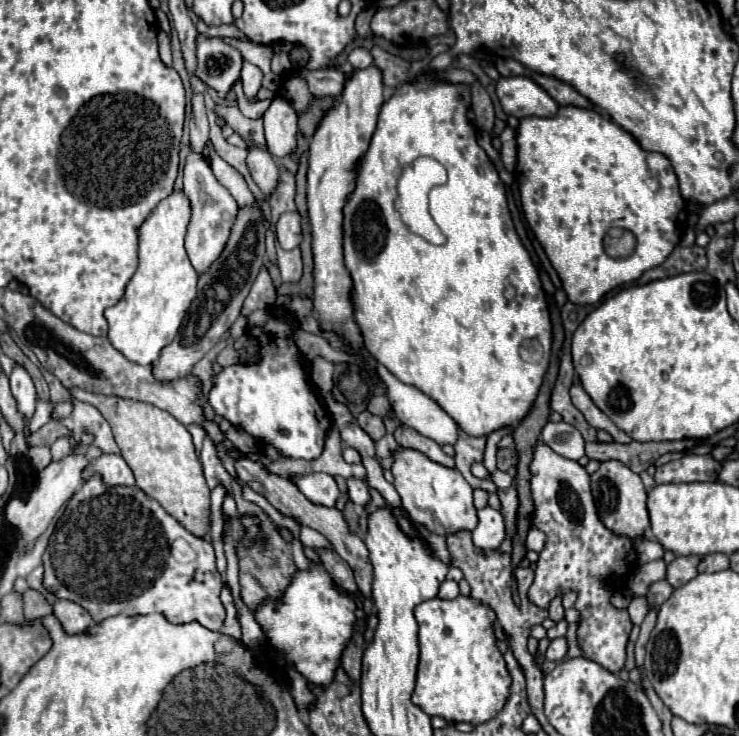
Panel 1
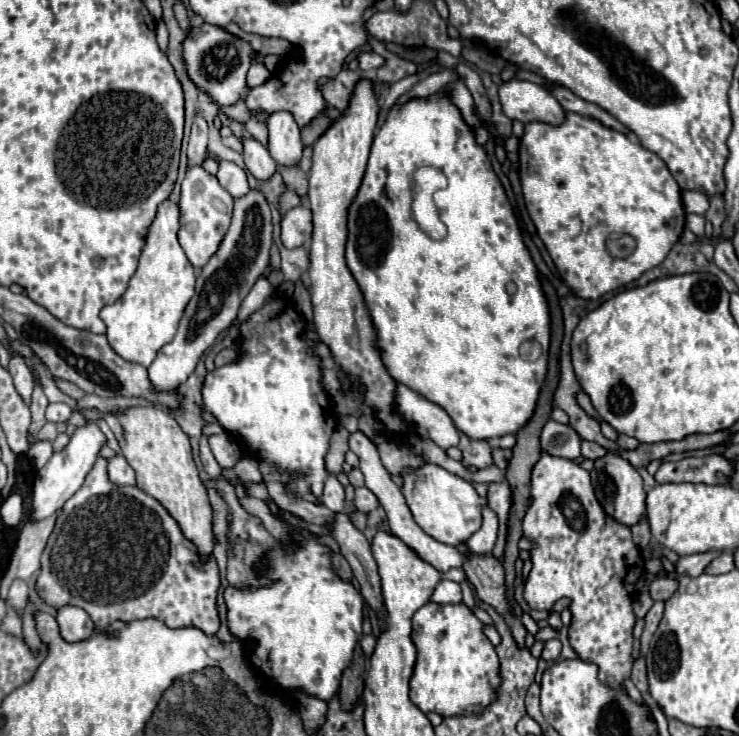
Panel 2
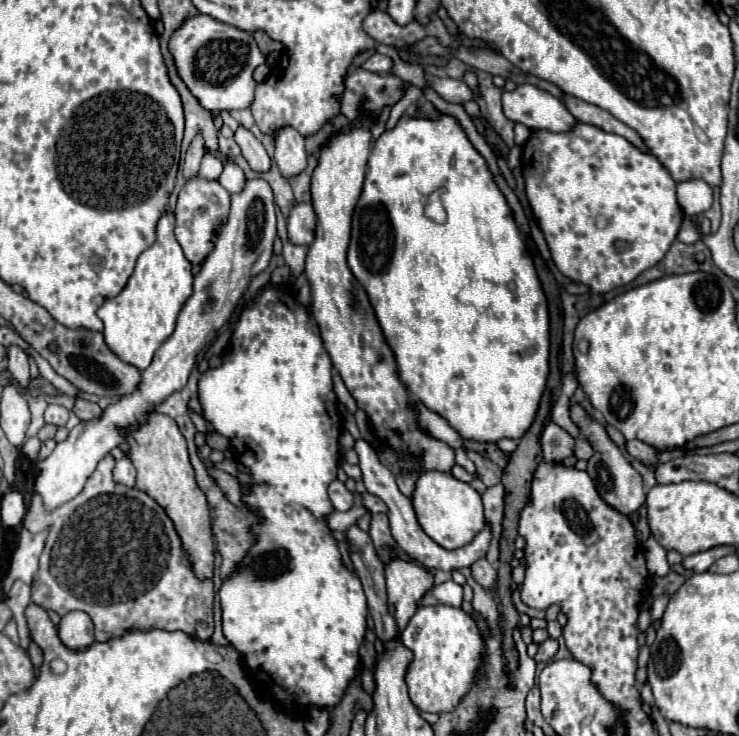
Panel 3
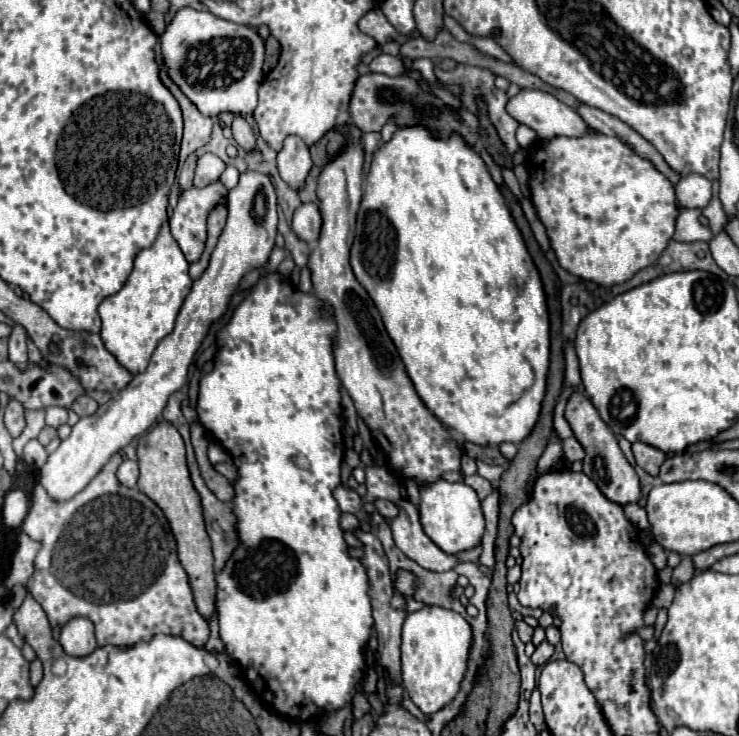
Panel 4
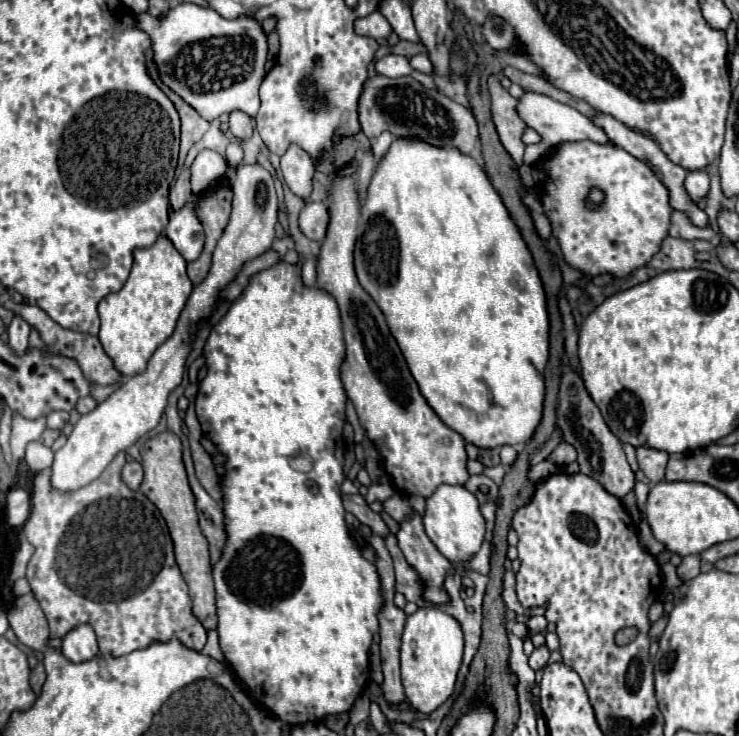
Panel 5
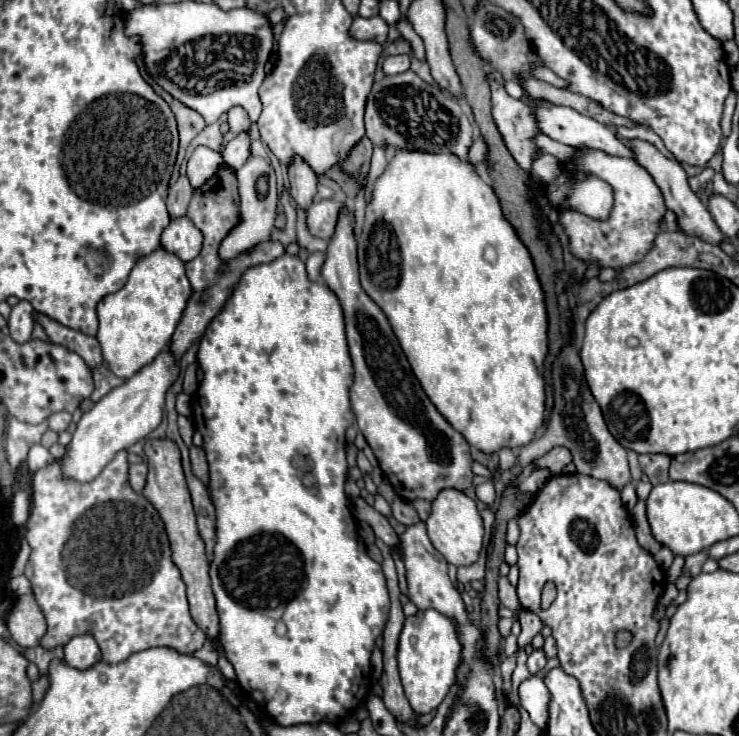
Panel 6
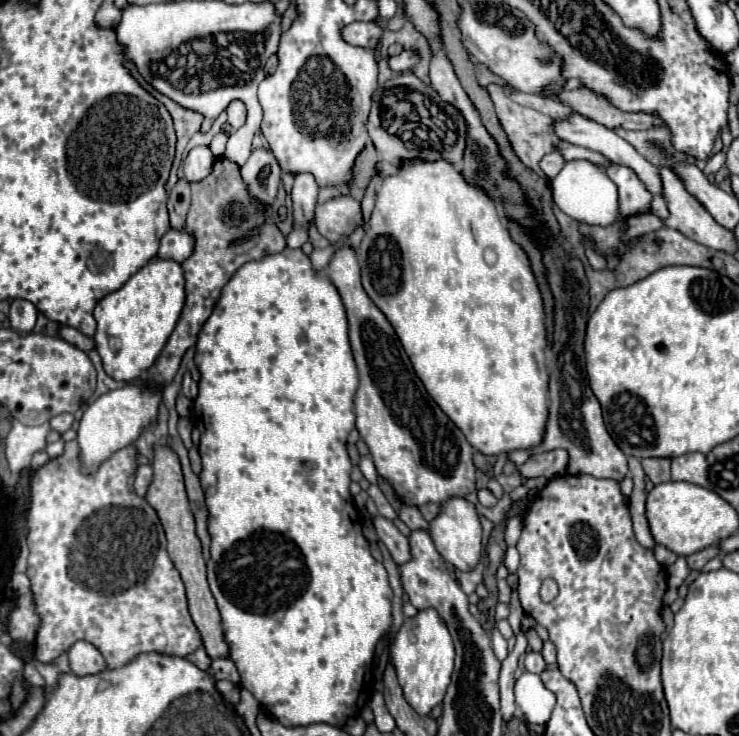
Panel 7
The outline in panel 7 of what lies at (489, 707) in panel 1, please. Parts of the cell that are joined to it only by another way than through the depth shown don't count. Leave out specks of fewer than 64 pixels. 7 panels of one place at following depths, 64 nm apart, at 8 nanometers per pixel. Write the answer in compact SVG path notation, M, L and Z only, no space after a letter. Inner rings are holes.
M434 608L420 610L416 616L404 620L390 644L388 660L396 670L398 684L404 690L406 702L420 716L426 716L436 704L442 702L454 668L454 648L450 632L444 628L444 624L440 624L440 616L436 616Z

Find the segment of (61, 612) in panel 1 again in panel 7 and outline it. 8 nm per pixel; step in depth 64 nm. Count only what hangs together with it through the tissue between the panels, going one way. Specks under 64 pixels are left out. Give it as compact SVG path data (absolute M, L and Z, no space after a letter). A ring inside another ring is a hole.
M76 642L68 650L68 658L70 658L70 668L76 676L90 676L106 670L102 654L88 642Z

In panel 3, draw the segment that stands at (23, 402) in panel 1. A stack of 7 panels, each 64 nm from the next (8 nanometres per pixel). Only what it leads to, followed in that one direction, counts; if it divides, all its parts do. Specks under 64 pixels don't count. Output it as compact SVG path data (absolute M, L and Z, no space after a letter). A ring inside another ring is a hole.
M10 346L8 348L8 370L12 376L18 380L22 388L28 386L30 382L30 372L28 372L28 356L20 346Z

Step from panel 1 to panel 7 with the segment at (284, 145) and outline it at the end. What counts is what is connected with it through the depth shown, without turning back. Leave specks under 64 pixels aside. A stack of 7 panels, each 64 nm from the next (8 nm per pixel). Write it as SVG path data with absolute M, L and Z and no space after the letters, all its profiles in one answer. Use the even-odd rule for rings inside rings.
M312 174L294 178L292 188L292 232L286 236L288 248L300 248L308 240L308 226L314 222L314 208L318 200L318 184Z

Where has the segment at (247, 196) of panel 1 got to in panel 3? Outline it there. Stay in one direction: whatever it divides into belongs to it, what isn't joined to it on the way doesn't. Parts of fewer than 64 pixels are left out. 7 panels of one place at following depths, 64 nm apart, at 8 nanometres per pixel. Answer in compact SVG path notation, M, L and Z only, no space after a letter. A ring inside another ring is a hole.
M226 162L224 164L224 172L220 174L220 178L218 178L218 182L230 192L230 194L234 194L234 192L240 192L240 188L244 188L244 172L242 172L242 168L238 166L238 164L234 164L234 162Z

